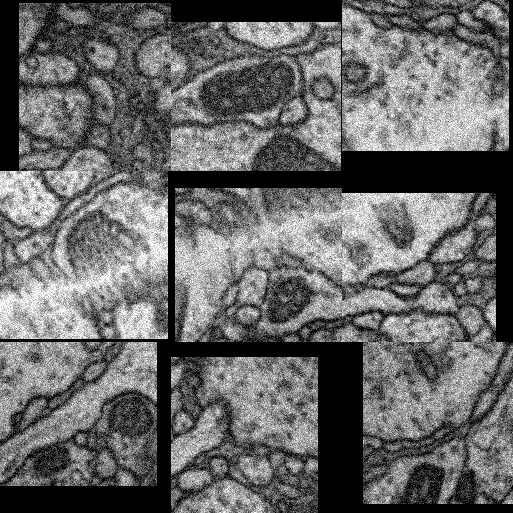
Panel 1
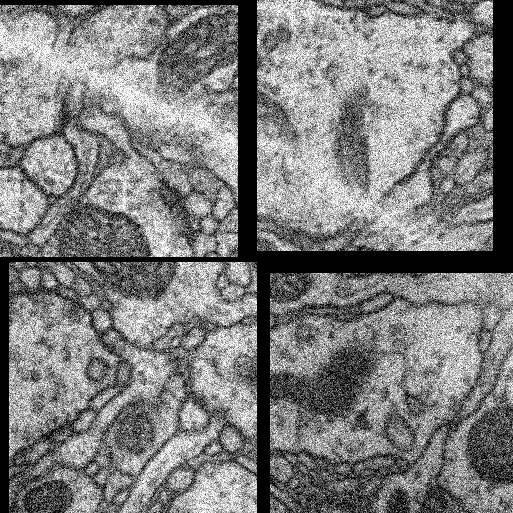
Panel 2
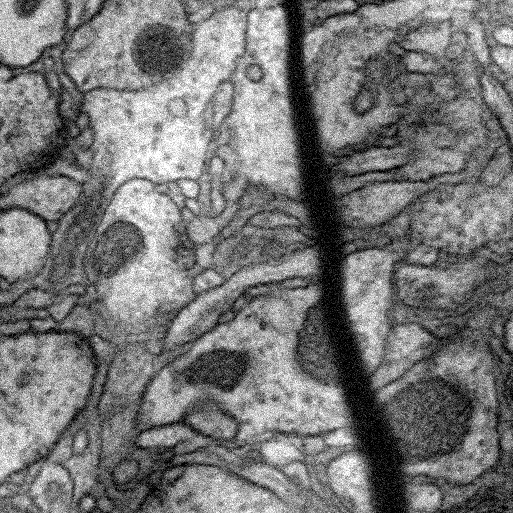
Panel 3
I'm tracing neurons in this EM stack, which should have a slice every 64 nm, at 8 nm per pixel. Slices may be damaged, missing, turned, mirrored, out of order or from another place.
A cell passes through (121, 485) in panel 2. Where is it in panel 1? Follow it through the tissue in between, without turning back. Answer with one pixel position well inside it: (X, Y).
(107, 466)

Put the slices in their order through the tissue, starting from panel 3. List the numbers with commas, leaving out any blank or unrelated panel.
3, 2, 1

